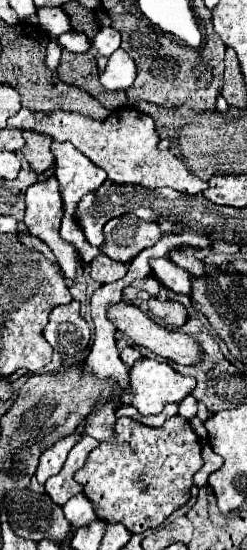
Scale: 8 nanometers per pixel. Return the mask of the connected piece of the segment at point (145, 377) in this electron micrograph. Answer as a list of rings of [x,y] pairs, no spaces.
[[[140,358],[132,372],[132,404],[140,414],[158,414],[170,402],[182,402],[194,388],[192,376],[182,376],[168,362],[156,358]]]

